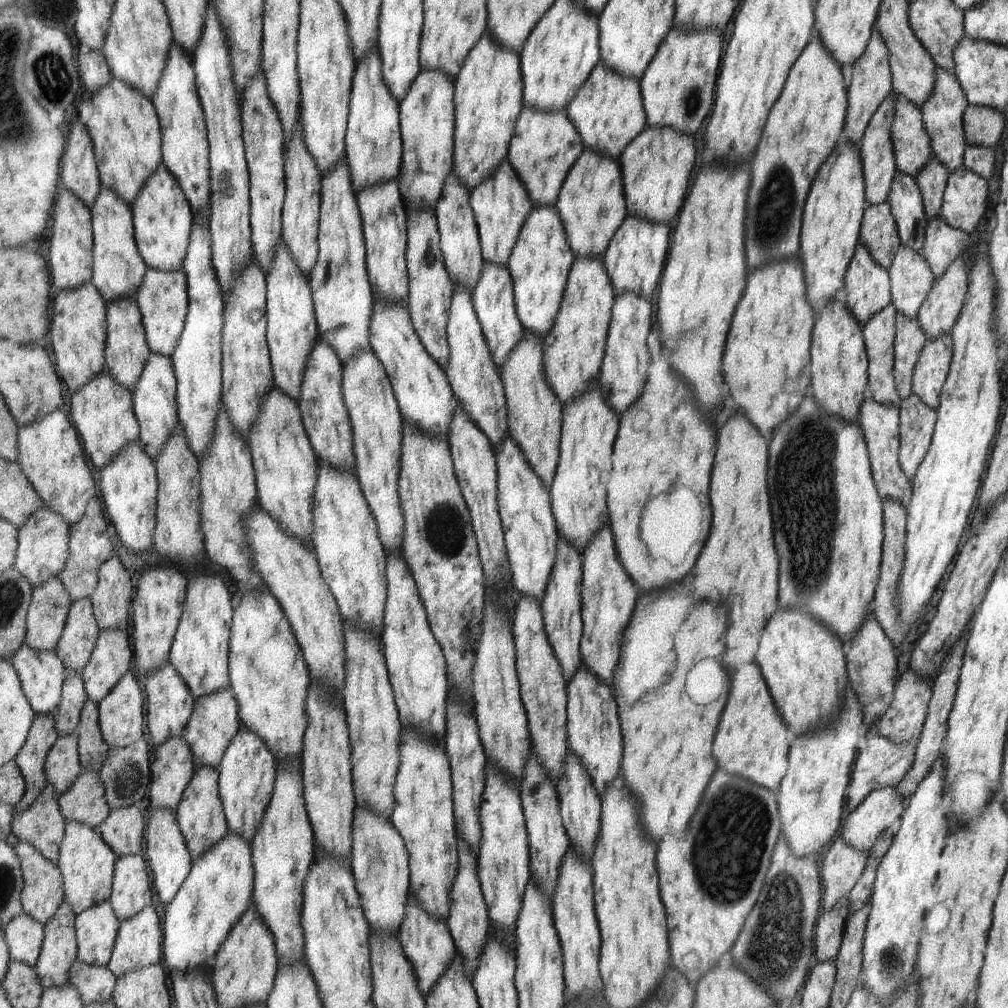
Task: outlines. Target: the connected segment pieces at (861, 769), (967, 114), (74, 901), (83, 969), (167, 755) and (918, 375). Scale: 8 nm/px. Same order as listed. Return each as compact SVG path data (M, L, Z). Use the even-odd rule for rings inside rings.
M878 735L867 740L866 746L858 750L850 768L851 778L849 778L849 784L845 794L849 811L853 810L855 806L859 806L861 800L871 790L877 790L877 788L884 788L885 786L895 787L903 780L905 774L907 774L907 770L913 766L917 741L913 740L913 742L895 744L895 742L889 742L887 738L882 738Z
M968 105L963 110L962 120L967 145L995 147L1004 127L1002 113L987 107Z
M67 821L66 838L60 846L59 869L64 877L66 900L77 915L91 906L112 898L118 855L95 827L78 821Z
M79 959L71 968L70 982L79 988L86 1006L112 1000L117 980L117 976L107 966L87 964Z
M183 735L173 736L165 744L157 745L150 807L177 812L196 769L194 751Z
M943 334L939 340L927 339L913 366L910 390L927 408L937 410L939 394L949 372L951 338Z

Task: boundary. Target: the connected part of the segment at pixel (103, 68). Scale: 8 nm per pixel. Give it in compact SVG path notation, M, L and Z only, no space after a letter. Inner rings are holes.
M82 47L79 56L79 72L84 87L92 94L111 84L113 78L107 59L101 50L90 50Z

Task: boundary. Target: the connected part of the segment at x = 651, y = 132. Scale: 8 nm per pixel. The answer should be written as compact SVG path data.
M647 126L627 146L622 156L628 214L647 218L649 222L671 222L686 205L689 174L695 162L695 146L691 134L681 134L675 130L675 126Z

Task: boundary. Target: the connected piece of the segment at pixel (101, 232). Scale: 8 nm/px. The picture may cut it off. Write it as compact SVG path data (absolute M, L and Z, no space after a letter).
M102 184L99 197L92 210L92 226L94 227L94 278L93 283L102 291L107 302L117 298L136 297L143 286L149 269L142 258L138 243L135 240L134 212L132 205L125 202L111 186Z

